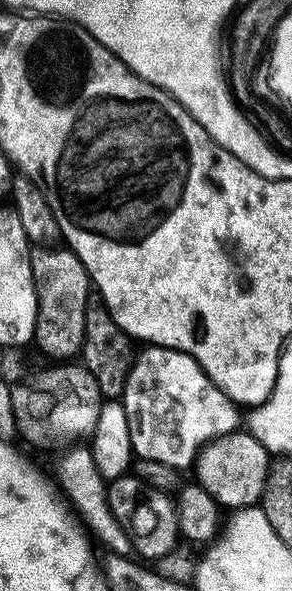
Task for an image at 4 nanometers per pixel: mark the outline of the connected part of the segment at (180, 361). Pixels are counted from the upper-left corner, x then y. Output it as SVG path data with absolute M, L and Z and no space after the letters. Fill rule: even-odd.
M158 346L144 347L139 357L126 370L126 380L122 383L121 403L125 418L129 422L131 450L136 457L163 462L180 470L194 465L196 456L211 440L228 436L240 427L240 405L226 396L215 383L203 373L203 368L192 356L174 352L172 348Z

